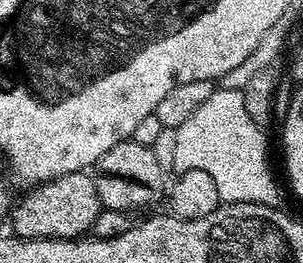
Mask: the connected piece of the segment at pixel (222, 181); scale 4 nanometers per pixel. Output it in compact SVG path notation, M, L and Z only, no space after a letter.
M212 90L209 101L174 130L173 165L176 172L201 169L201 173L209 173L223 203L280 206L279 187L267 160L265 131L251 120L249 113L245 113L242 91Z

